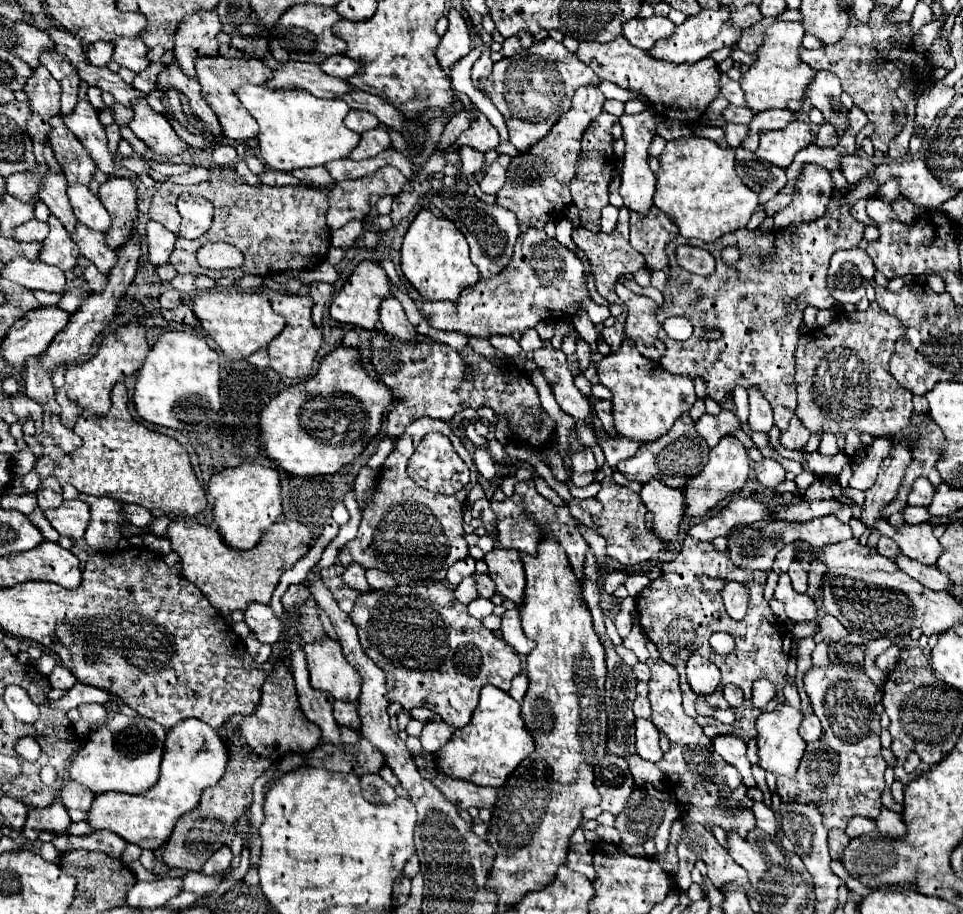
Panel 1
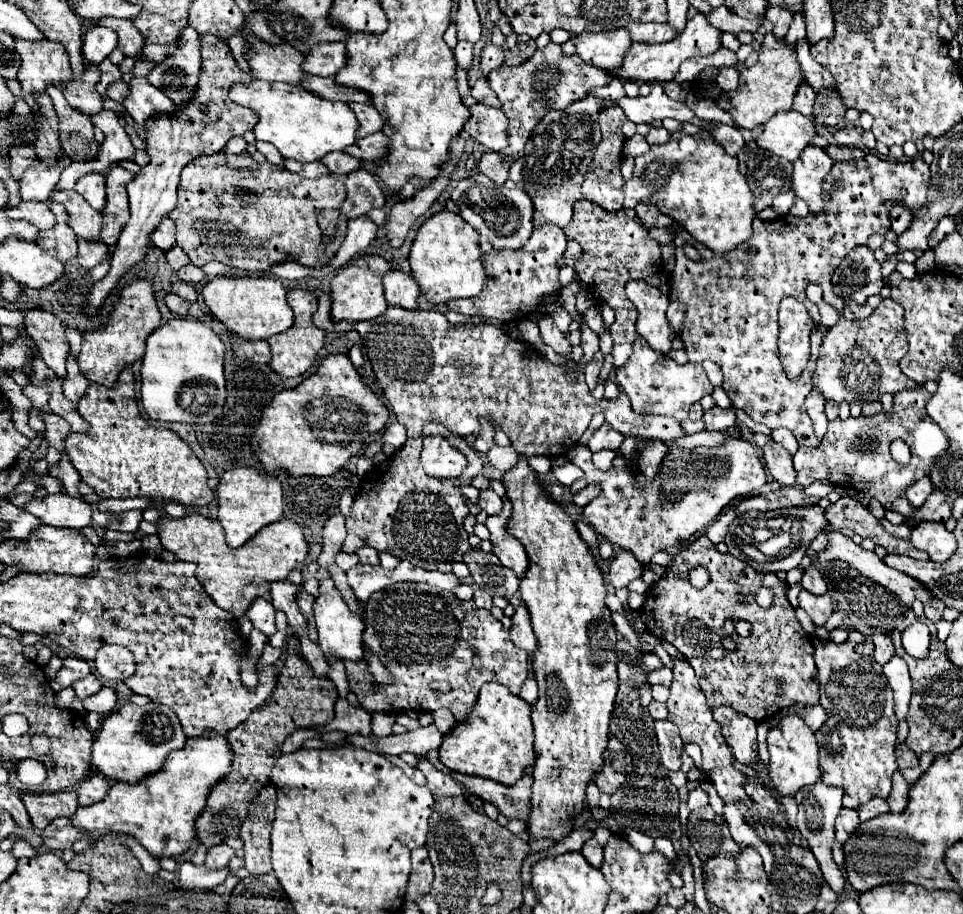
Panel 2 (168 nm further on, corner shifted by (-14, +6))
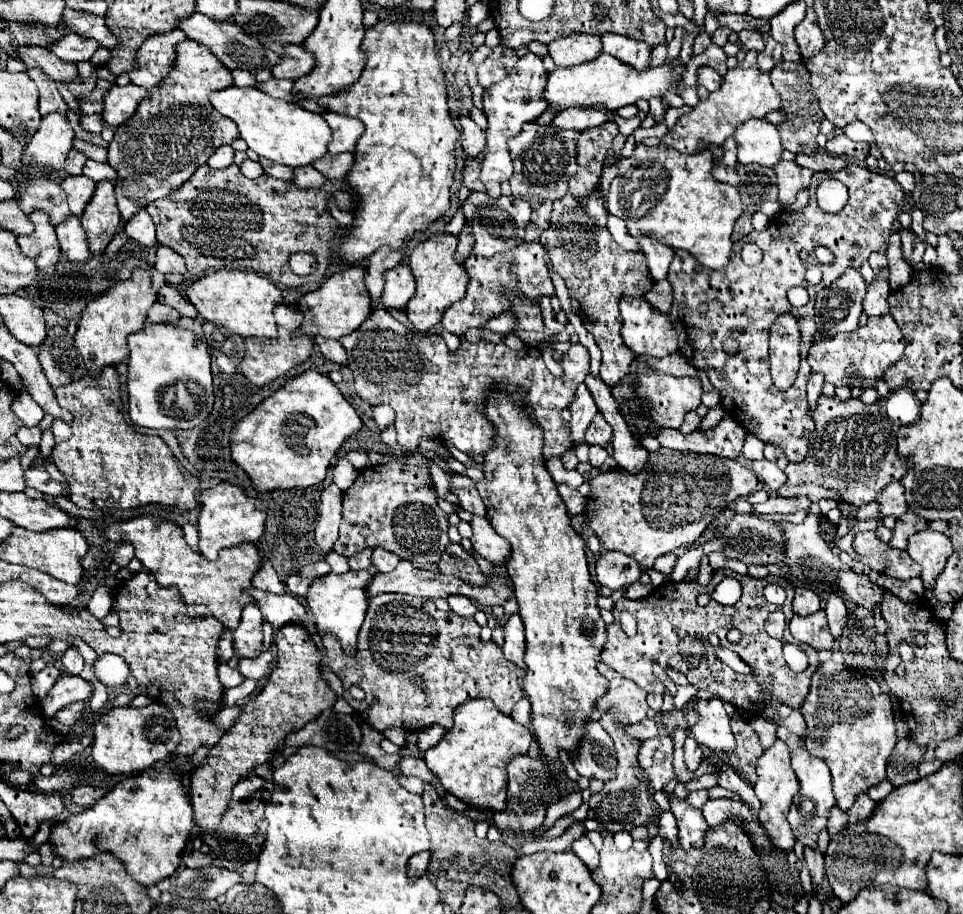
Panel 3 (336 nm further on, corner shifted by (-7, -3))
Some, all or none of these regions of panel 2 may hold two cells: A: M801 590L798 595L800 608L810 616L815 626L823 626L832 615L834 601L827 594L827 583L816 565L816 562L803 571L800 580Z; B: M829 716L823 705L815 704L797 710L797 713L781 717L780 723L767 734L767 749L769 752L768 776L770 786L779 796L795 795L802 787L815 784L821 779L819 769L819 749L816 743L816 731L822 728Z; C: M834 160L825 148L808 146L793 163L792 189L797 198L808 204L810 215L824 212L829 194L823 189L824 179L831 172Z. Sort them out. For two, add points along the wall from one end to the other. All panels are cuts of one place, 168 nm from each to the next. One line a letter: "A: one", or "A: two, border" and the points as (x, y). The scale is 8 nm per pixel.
A: two, border (801, 588), (803, 587), (816, 594), (826, 594)
B: two, border (796, 714), (805, 723), (815, 733)
C: one

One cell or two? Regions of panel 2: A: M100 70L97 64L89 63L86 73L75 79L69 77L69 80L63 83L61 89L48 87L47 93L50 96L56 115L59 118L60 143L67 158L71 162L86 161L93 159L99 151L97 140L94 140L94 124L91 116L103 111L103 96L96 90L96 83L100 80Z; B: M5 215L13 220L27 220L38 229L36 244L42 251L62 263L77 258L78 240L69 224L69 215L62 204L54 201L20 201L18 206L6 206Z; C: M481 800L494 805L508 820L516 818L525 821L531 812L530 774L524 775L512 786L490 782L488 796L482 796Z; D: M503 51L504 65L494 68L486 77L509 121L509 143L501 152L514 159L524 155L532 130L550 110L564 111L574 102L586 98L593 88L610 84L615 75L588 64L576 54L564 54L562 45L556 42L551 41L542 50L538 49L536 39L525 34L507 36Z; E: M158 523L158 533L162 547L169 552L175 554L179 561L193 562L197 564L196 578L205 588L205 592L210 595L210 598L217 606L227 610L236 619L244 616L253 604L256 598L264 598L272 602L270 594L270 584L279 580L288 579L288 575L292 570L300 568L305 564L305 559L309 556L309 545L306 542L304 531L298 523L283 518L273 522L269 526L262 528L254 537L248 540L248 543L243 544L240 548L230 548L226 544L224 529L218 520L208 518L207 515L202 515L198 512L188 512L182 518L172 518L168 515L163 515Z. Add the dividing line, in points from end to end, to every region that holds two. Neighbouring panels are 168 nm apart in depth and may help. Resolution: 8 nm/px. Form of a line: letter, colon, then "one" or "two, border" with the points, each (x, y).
A: two, border (61, 88), (67, 103), (90, 117)
B: two, border (49, 202), (49, 210), (55, 218), (55, 223), (50, 228), (39, 231)
C: one
D: two, border (537, 48), (521, 63), (516, 65), (504, 64)
E: one

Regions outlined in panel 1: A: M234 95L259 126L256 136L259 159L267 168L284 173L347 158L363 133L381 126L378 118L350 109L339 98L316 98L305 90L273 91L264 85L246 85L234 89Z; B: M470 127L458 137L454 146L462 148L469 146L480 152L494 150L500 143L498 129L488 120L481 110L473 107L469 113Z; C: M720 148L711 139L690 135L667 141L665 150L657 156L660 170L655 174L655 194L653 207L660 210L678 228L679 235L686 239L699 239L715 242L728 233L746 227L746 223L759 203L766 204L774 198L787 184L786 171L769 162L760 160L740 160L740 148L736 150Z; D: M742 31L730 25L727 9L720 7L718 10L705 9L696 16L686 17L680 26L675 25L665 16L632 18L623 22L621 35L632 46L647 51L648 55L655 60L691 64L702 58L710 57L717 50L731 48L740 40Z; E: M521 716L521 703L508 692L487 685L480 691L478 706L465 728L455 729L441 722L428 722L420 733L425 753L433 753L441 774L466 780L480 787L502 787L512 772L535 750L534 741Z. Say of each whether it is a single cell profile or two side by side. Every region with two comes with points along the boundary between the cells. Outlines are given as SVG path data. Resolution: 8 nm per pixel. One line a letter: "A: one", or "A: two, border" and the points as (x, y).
A: two, border (351, 109), (344, 116), (343, 121), (350, 129), (361, 134)
B: one
C: two, border (735, 157), (735, 173), (758, 196), (759, 202)
D: two, border (676, 25), (667, 36), (661, 37), (649, 51)
E: two, border (455, 729), (449, 739), (436, 751), (432, 752)

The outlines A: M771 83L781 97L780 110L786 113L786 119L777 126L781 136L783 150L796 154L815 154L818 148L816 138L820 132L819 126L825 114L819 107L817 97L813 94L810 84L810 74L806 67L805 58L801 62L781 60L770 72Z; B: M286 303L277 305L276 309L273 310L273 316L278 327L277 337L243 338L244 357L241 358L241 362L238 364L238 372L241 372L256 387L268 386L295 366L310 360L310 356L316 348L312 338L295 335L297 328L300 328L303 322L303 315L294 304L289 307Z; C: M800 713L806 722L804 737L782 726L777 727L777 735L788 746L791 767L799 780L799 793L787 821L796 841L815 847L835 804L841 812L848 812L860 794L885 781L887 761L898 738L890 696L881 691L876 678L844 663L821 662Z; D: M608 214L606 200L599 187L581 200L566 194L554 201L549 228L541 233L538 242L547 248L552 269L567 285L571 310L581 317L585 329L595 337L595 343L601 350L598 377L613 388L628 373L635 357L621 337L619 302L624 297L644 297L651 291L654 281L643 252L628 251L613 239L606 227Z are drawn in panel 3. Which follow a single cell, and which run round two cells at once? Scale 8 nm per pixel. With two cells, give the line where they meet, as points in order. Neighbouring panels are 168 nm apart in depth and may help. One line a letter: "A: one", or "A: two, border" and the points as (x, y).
A: one
B: one
C: two, border (804, 737), (805, 747), (814, 755), (819, 756), (828, 766), (832, 793), (836, 803)
D: one

